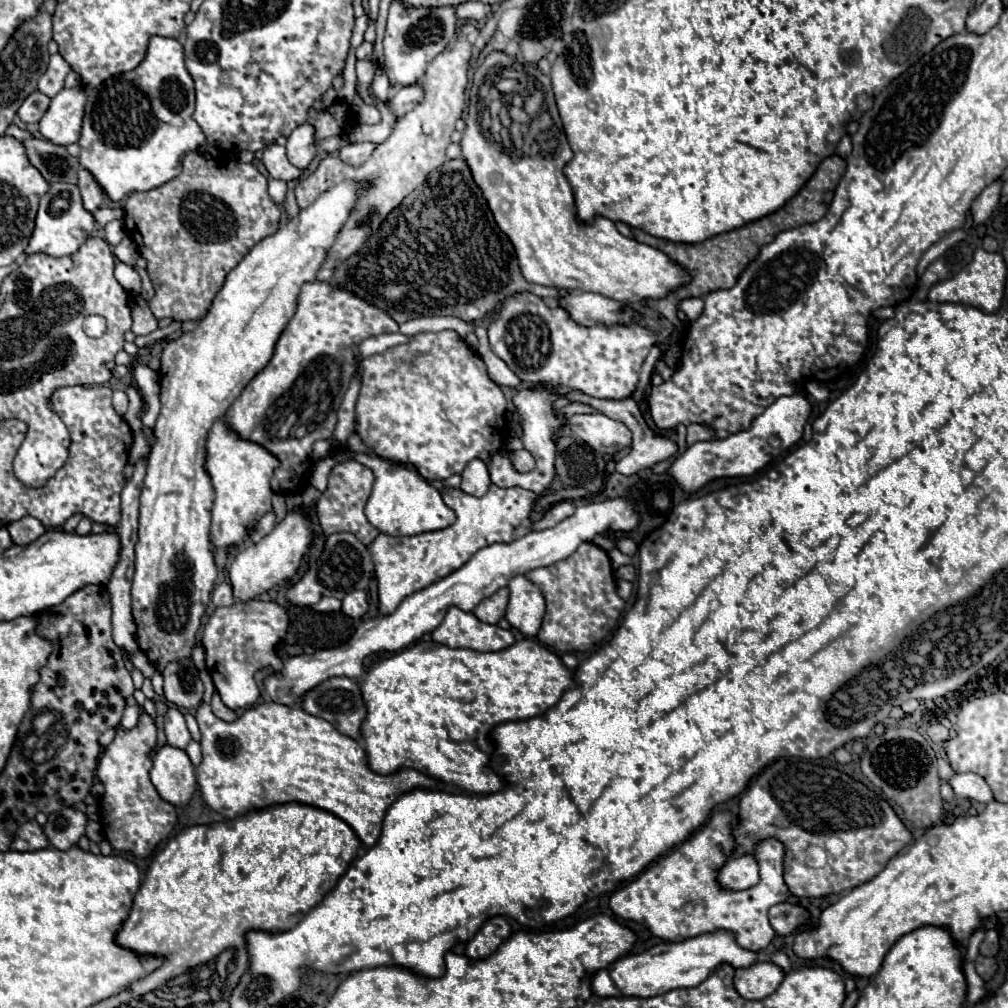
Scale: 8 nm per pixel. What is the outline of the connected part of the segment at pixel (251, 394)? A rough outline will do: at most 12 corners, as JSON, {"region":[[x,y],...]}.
{"region":[[303,284],[273,358],[223,416],[301,488],[355,374],[393,318]]}

